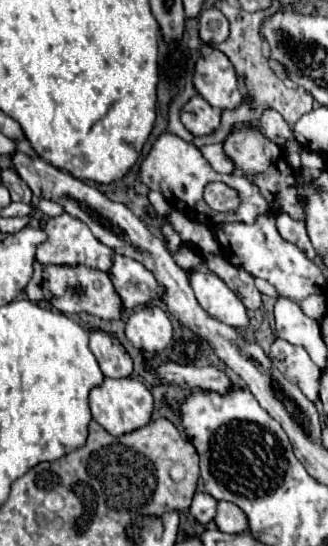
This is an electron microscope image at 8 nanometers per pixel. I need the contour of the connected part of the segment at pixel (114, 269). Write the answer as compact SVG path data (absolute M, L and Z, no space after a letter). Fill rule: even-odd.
M113 255L109 269L109 279L121 297L123 309L135 309L151 299L157 299L163 289L157 285L155 277L135 259L127 259L123 255Z

